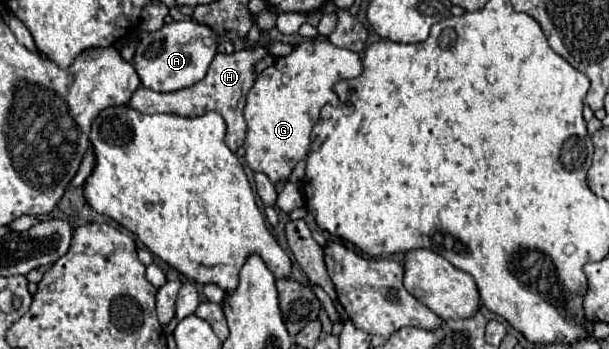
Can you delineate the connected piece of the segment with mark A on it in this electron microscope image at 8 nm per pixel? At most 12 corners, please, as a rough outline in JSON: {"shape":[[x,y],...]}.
{"shape":[[183,20],[139,40],[145,88],[175,92],[203,80],[217,32]]}

